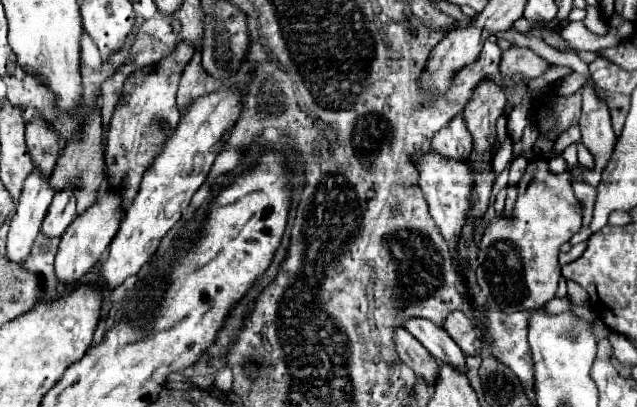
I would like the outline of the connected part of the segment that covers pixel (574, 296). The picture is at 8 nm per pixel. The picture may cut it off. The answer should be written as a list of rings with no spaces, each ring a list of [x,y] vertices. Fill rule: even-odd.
[[[568,280],[568,296],[578,306],[586,306],[588,304],[588,292],[582,286],[578,286],[576,282],[572,282],[572,280]]]

